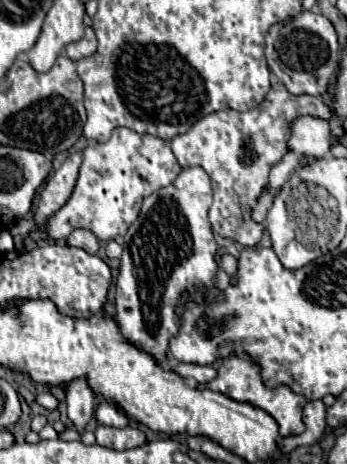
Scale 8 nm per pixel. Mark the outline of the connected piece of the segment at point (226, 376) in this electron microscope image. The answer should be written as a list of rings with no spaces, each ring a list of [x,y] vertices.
[[[232,354],[226,360],[222,360],[216,380],[212,380],[208,384],[200,384],[200,388],[212,388],[238,402],[250,402],[250,404],[266,410],[274,420],[278,420],[282,438],[304,432],[304,422],[302,422],[302,408],[306,406],[304,396],[296,396],[290,388],[284,388],[284,386],[280,386],[280,388],[264,386],[264,382],[260,380],[260,372],[256,372],[256,364],[252,364],[252,360],[248,360],[248,356],[244,356],[244,354]]]

